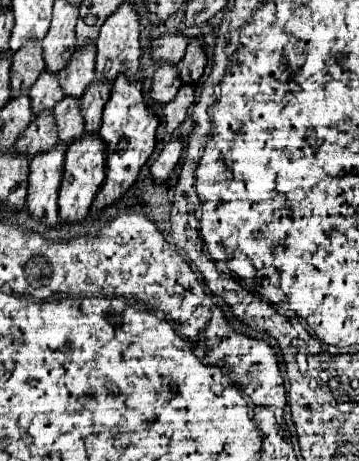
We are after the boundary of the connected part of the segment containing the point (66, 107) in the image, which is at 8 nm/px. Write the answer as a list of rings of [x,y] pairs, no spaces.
[[[65,97],[53,109],[59,143],[71,145],[73,141],[83,137],[83,119],[81,119],[81,107],[79,105],[81,105],[79,99]]]

